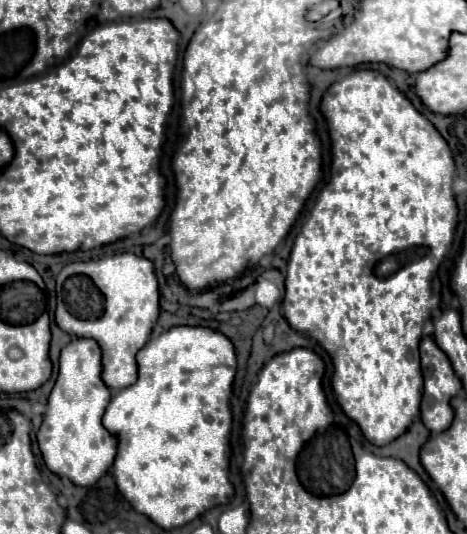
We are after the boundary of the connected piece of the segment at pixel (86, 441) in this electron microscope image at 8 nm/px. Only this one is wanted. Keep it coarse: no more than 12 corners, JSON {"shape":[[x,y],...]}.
{"shape":[[101,346],[61,350],[37,442],[77,486],[113,464]]}

